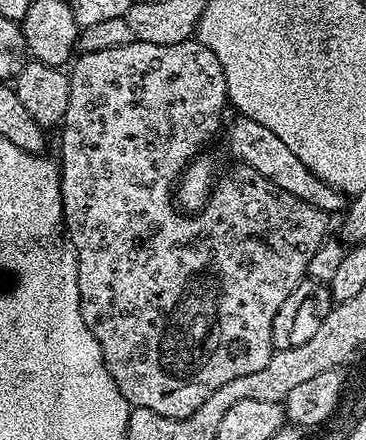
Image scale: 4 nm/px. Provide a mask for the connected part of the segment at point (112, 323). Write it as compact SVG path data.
M134 42L99 52L80 53L70 67L69 77L69 108L65 108L61 123L63 162L61 158L59 187L63 197L65 233L79 261L79 311L89 332L93 332L97 344L101 344L109 376L113 376L121 396L125 396L132 407L149 408L166 418L193 416L193 412L197 412L197 408L201 408L201 404L205 404L205 400L213 396L221 384L229 384L229 380L237 380L237 376L249 376L249 372L258 372L269 364L273 353L273 316L277 316L277 308L289 300L289 292L293 292L293 288L297 288L297 284L307 278L309 260L313 260L317 248L321 248L321 244L329 237L329 215L326 210L313 208L313 204L277 188L277 184L265 180L265 176L245 165L240 165L236 174L229 175L227 182L216 181L207 196L206 206L194 216L184 216L177 209L173 201L173 187L191 159L202 151L199 149L206 142L213 141L218 130L220 133L225 122L223 109L229 106L223 66L217 56L205 48L203 42Z

